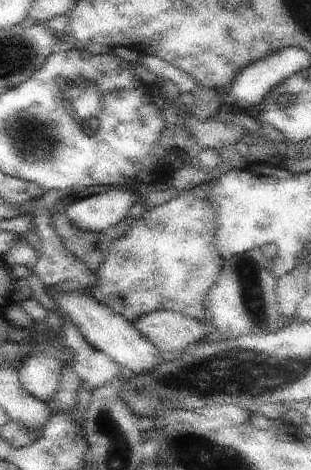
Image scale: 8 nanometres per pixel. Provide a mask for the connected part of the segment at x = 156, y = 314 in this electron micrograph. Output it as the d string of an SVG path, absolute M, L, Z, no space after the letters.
M170 310L152 311L134 321L134 327L162 352L182 352L202 339L209 339L204 325L194 317Z

